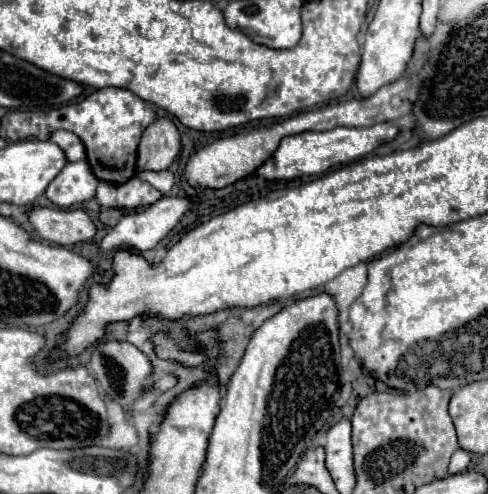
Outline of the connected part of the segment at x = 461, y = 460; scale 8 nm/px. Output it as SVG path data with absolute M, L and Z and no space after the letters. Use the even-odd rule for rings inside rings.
M461 448L458 449L450 459L449 463L449 474L459 474L459 472L463 472L465 468L468 467L471 458L469 453L462 450Z

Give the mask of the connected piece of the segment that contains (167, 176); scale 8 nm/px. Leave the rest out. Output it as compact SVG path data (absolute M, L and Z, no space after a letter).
M163 170L163 172L137 172L137 176L147 180L151 186L155 186L163 194L169 194L169 190L175 184L175 176L169 170Z

